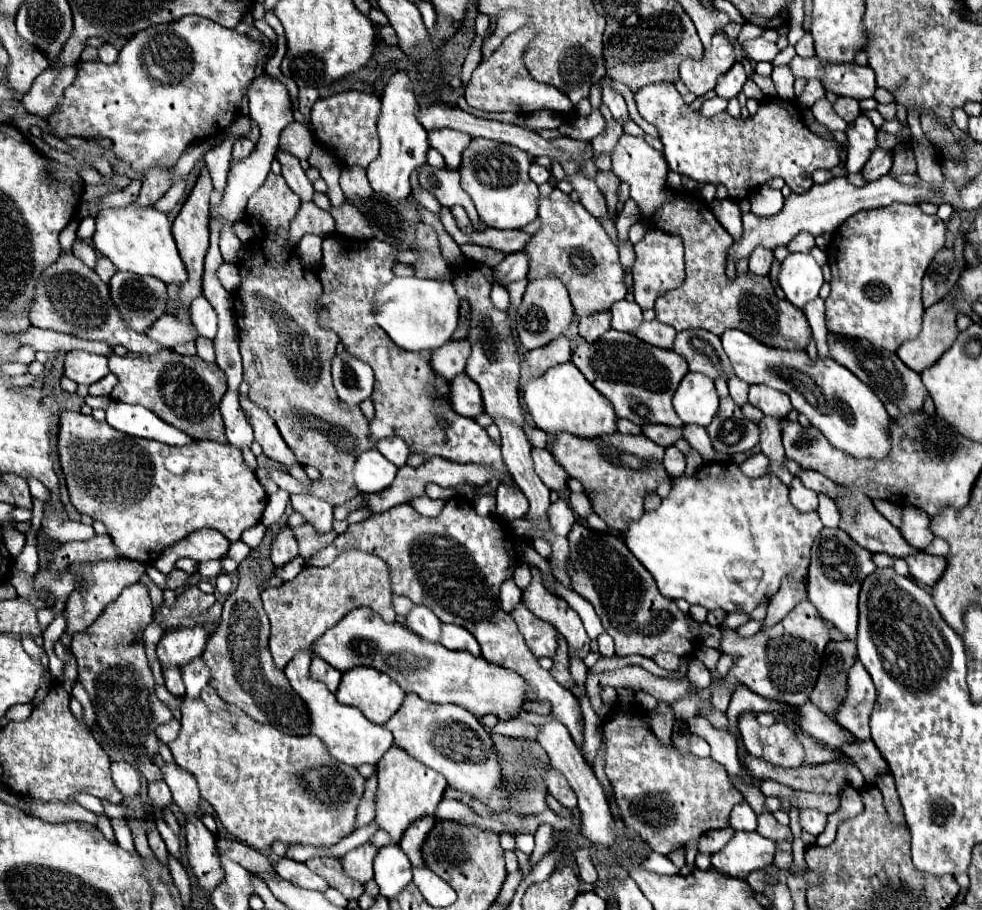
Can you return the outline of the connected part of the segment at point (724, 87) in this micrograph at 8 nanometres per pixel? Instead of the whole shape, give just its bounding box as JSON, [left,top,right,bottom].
[716,63,746,99]

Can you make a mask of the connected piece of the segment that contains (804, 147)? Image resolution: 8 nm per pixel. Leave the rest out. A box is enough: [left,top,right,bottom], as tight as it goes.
[634,83,840,201]

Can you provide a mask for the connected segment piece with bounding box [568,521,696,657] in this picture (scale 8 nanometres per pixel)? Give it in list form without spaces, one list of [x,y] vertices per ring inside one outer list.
[[[576,521],[568,533],[568,543],[572,545],[572,561],[568,561],[572,589],[594,605],[604,629],[616,643],[616,655],[638,653],[654,657],[660,651],[670,651],[684,657],[694,653],[696,639],[690,633],[686,615],[672,599],[660,595],[652,575],[628,551],[620,537],[588,529]]]

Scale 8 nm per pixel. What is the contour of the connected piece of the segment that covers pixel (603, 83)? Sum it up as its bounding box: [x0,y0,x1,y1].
[598,77,628,119]

